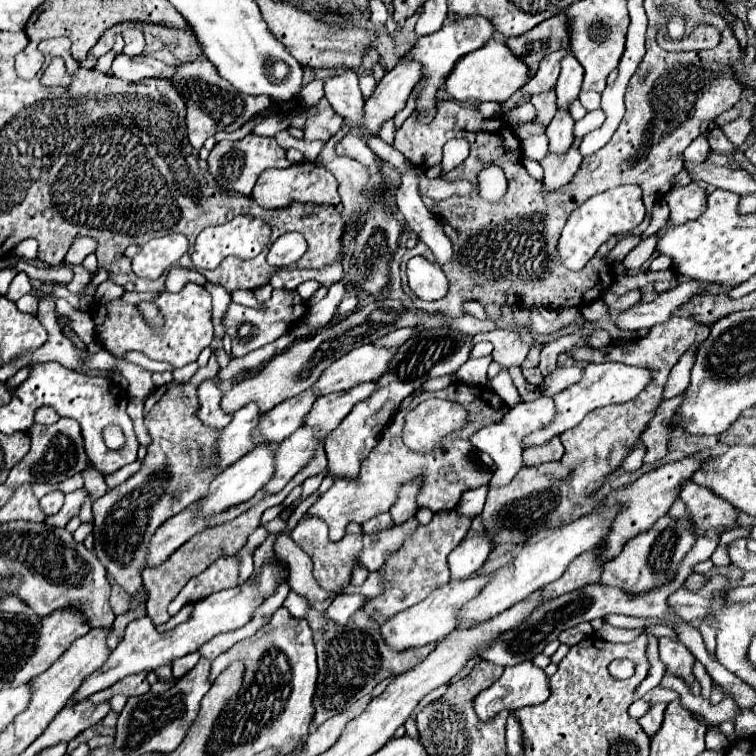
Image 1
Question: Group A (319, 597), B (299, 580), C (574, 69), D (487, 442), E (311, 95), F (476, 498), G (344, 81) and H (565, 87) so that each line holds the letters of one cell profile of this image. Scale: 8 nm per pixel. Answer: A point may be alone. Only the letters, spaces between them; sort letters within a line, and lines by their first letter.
A B
C H
D
E
F
G

